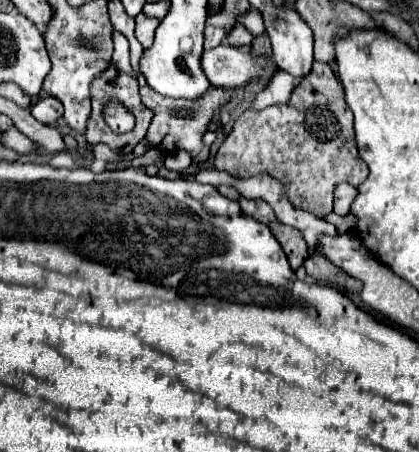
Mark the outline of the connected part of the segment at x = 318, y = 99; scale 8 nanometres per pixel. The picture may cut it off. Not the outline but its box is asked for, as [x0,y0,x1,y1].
[216,63,368,217]

